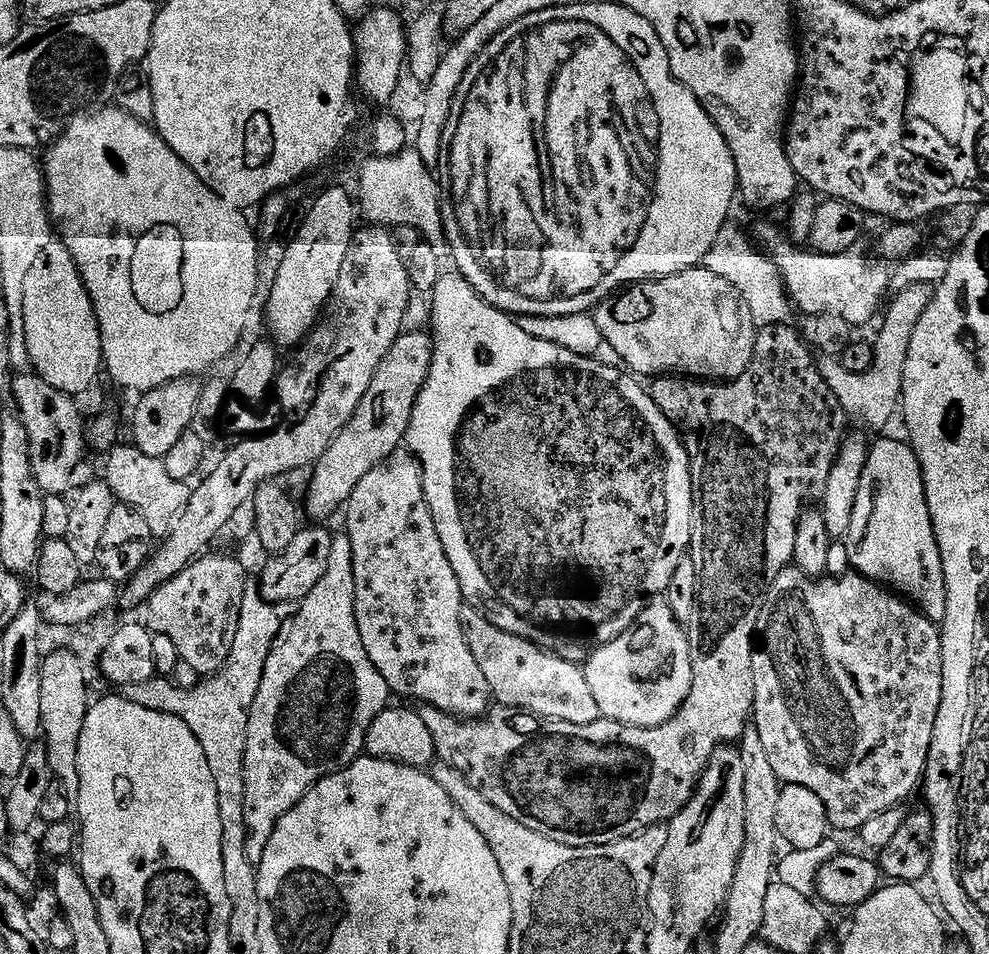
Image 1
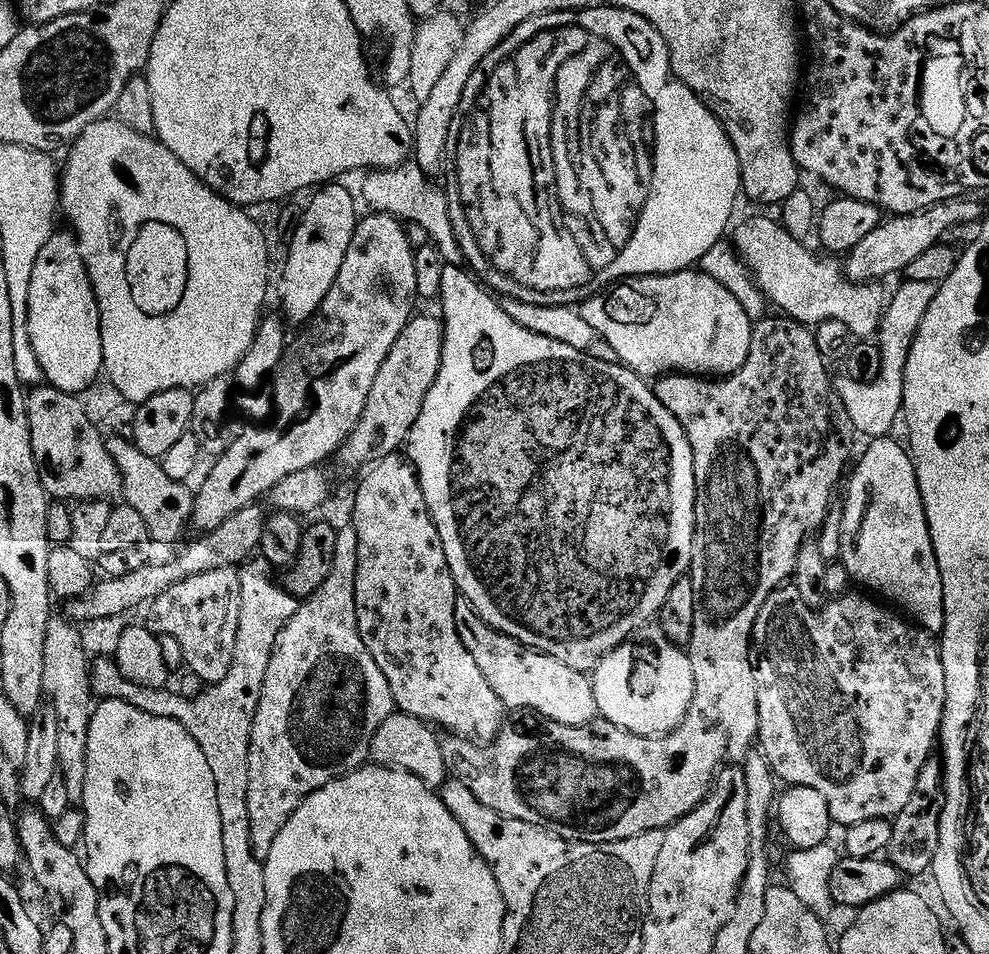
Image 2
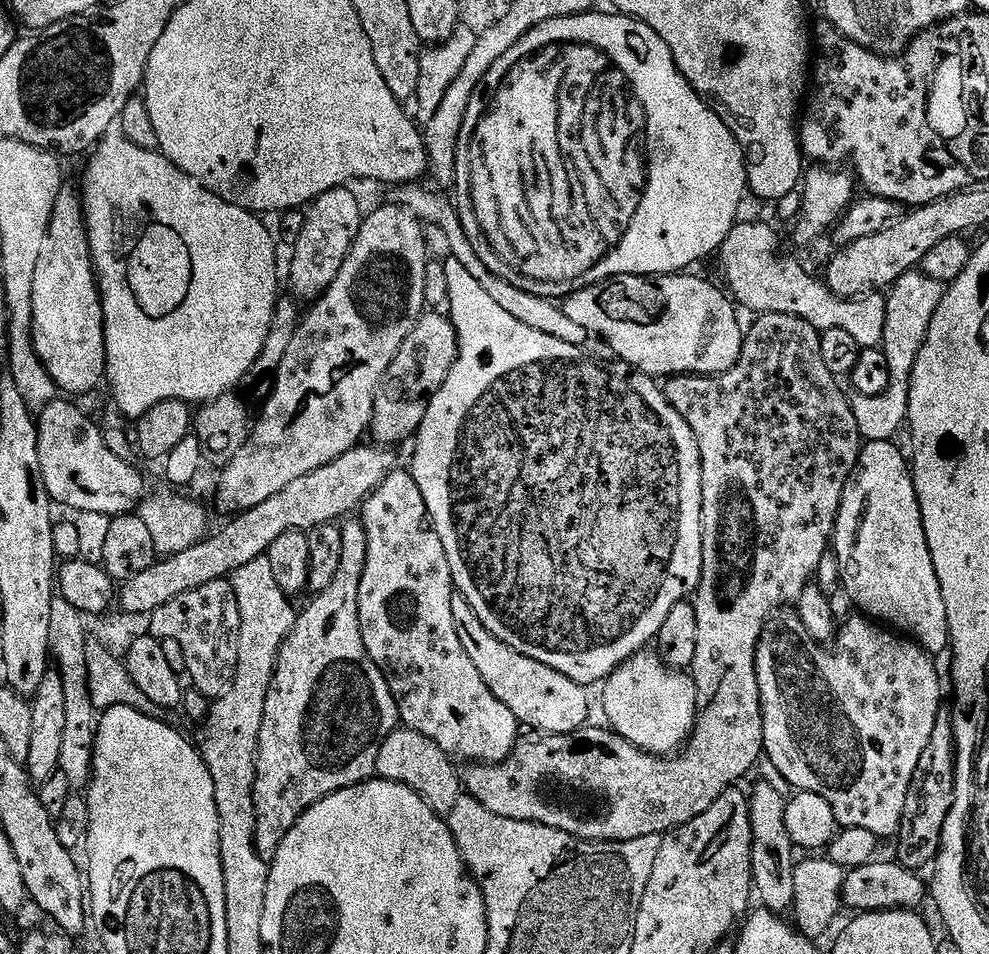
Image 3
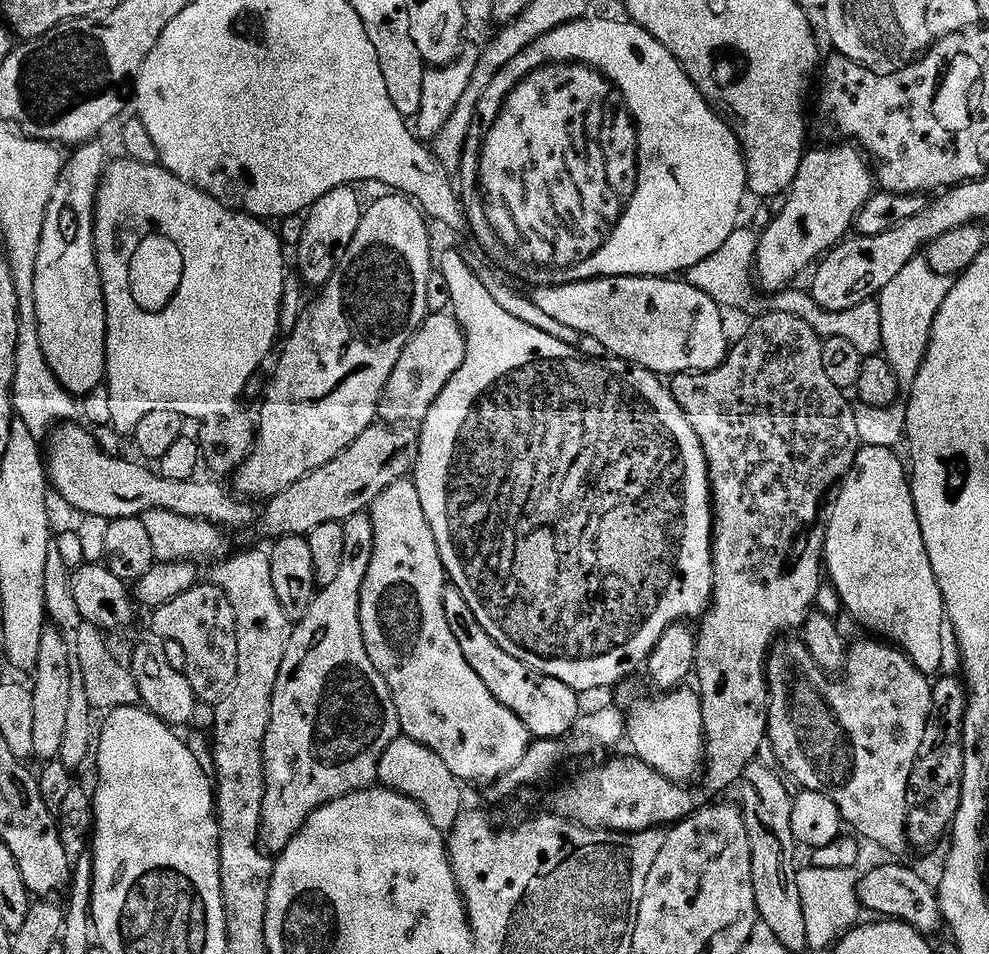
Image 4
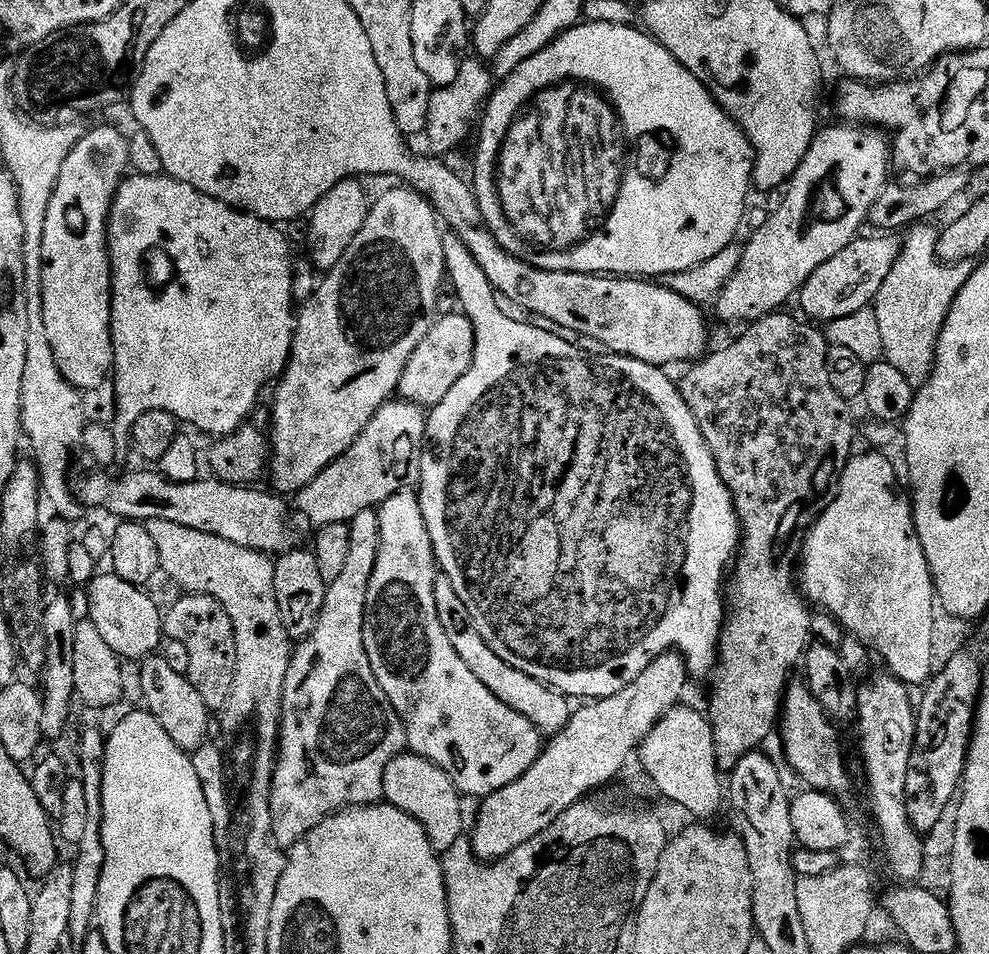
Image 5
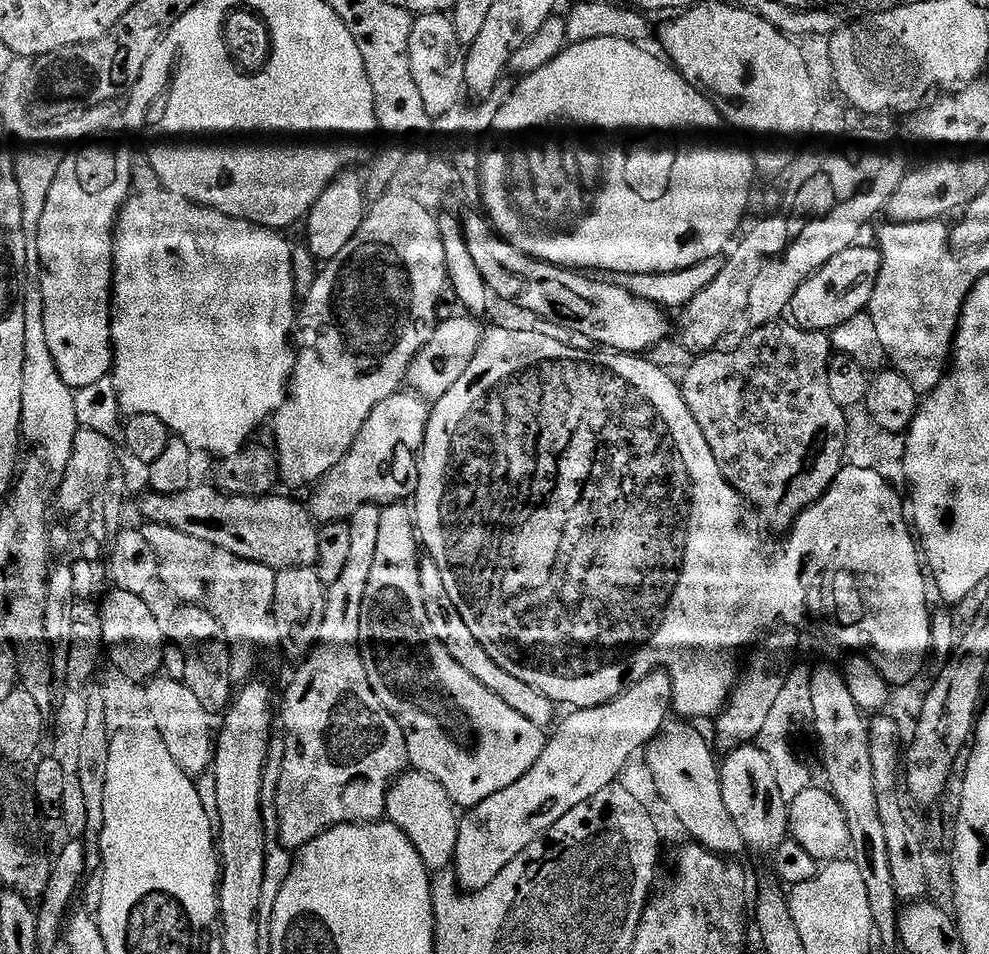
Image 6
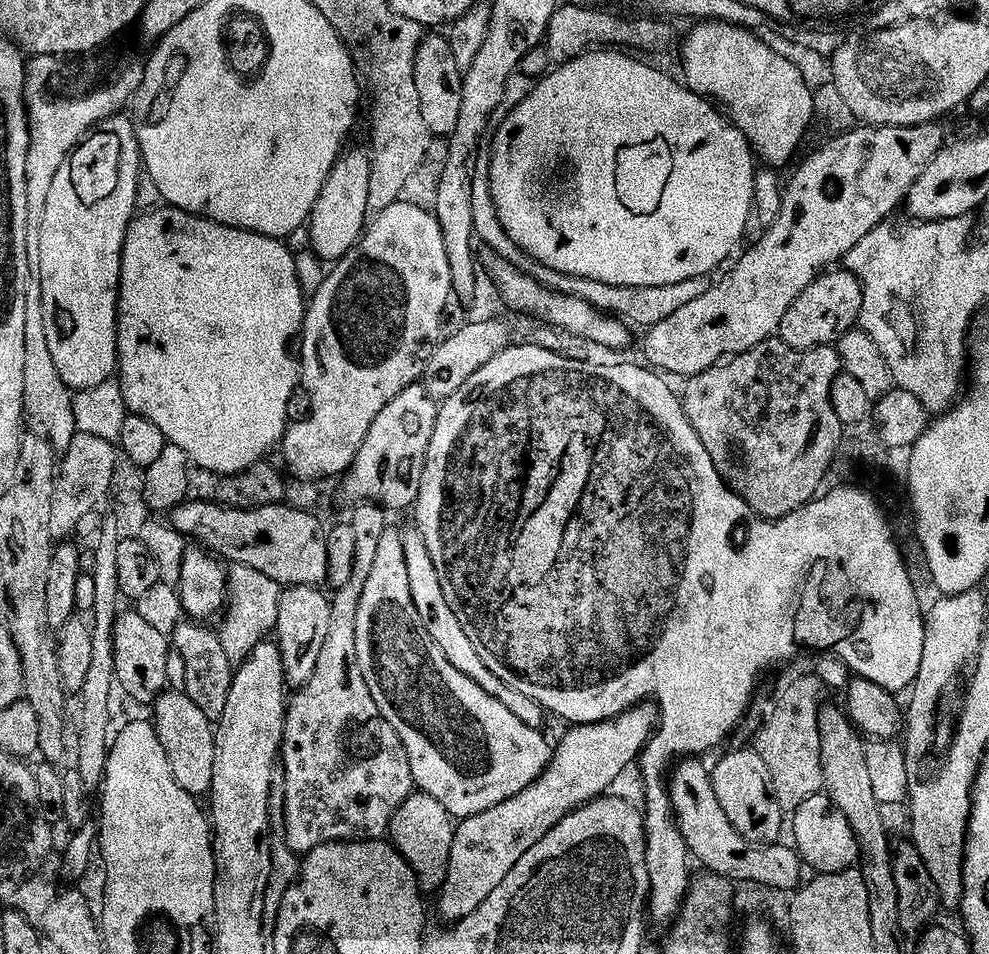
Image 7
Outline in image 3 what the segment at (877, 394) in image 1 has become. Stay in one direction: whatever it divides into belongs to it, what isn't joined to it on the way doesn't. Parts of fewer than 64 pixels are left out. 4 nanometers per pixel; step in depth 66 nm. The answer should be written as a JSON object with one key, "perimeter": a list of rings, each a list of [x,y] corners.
{"perimeter":[[[913,270],[896,279],[887,293],[888,313],[882,347],[886,354],[886,362],[890,362],[890,386],[877,396],[851,397],[854,422],[858,422],[858,430],[865,441],[892,440],[895,432],[905,427],[914,362],[918,362],[918,350],[922,350],[922,342],[926,342],[934,310],[938,310],[945,291],[945,285],[939,284],[925,272]]]}

